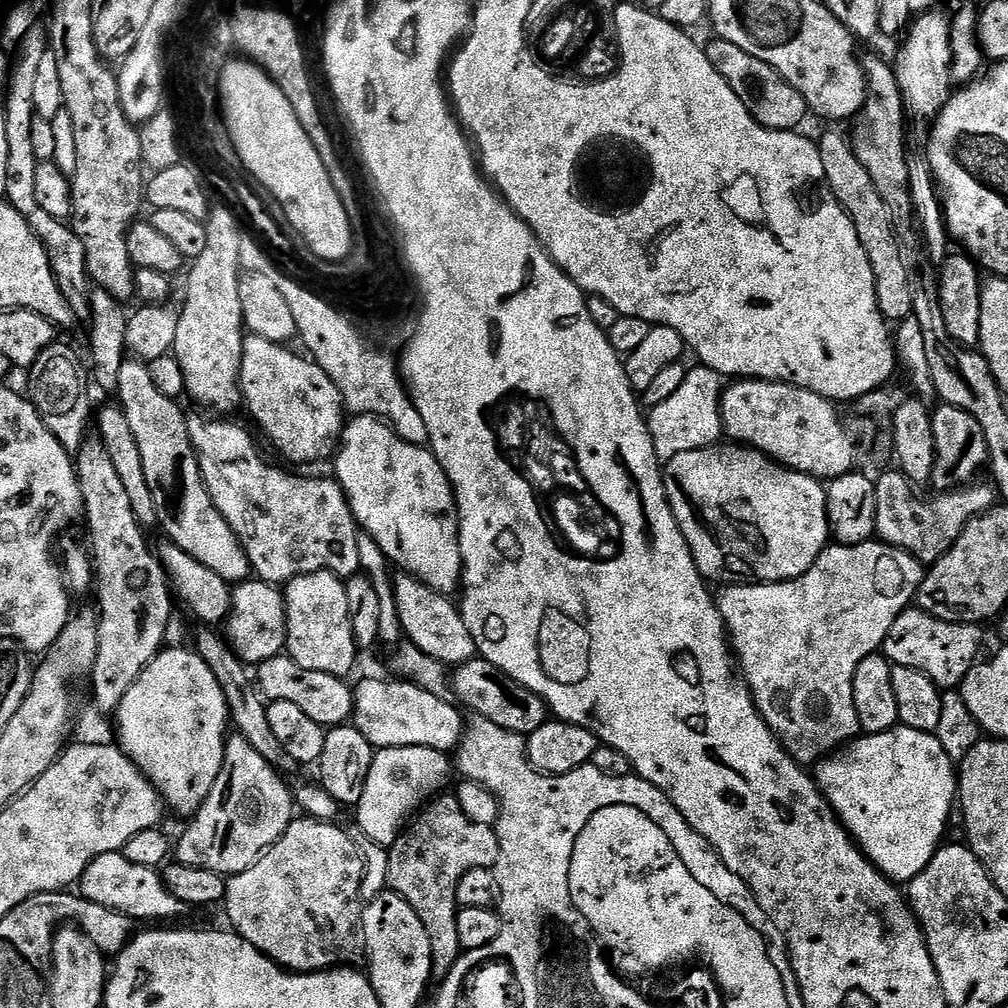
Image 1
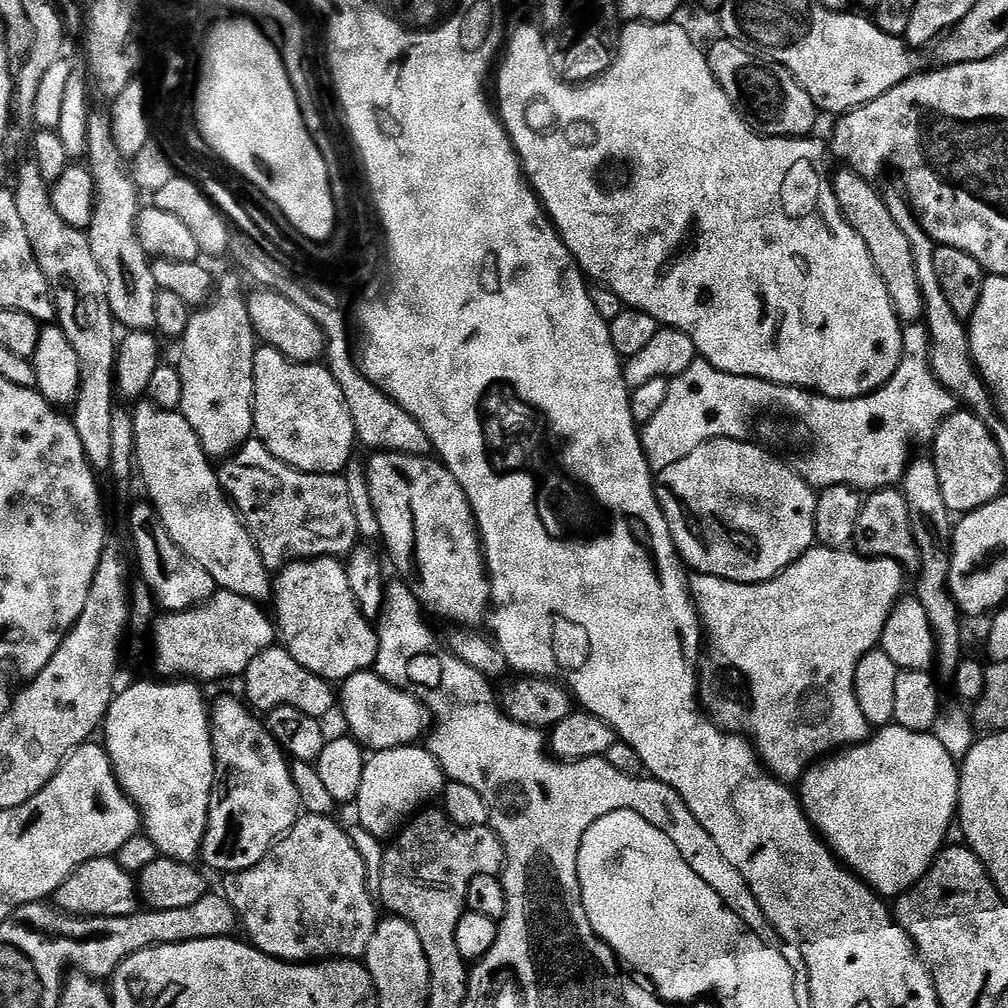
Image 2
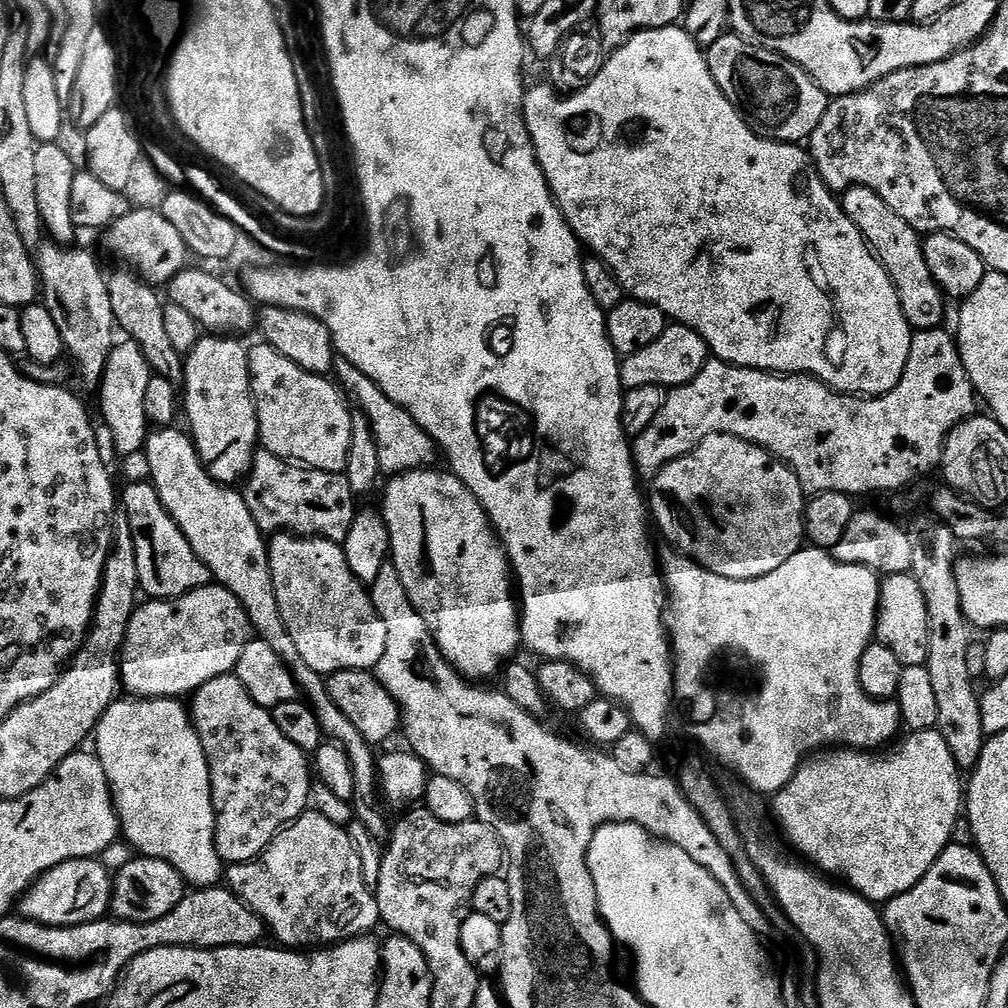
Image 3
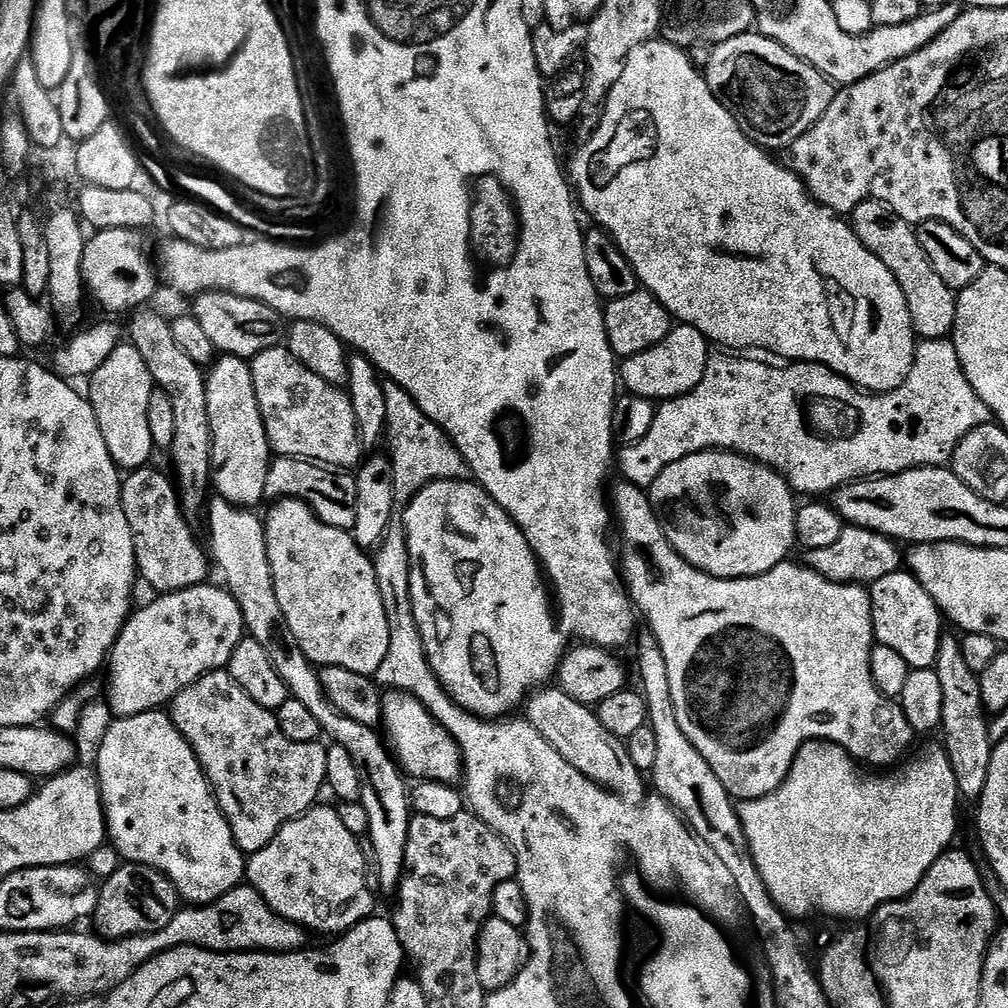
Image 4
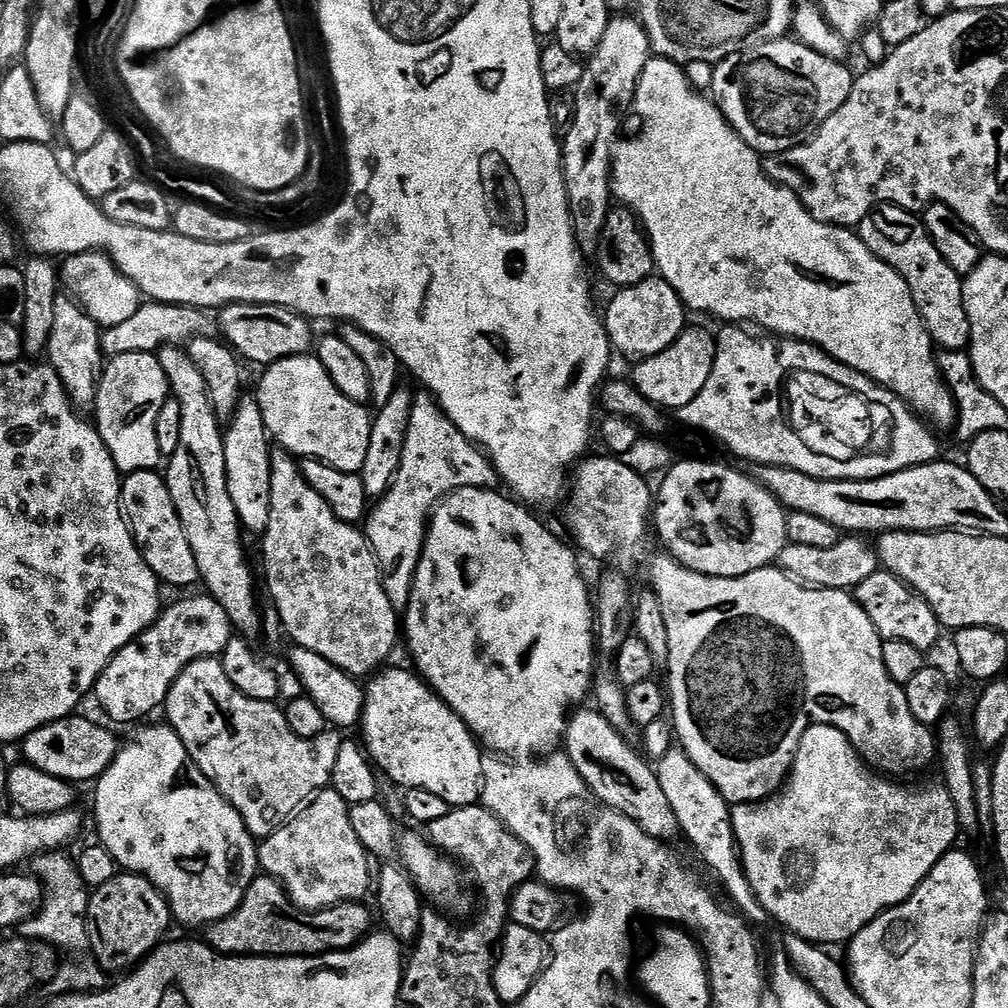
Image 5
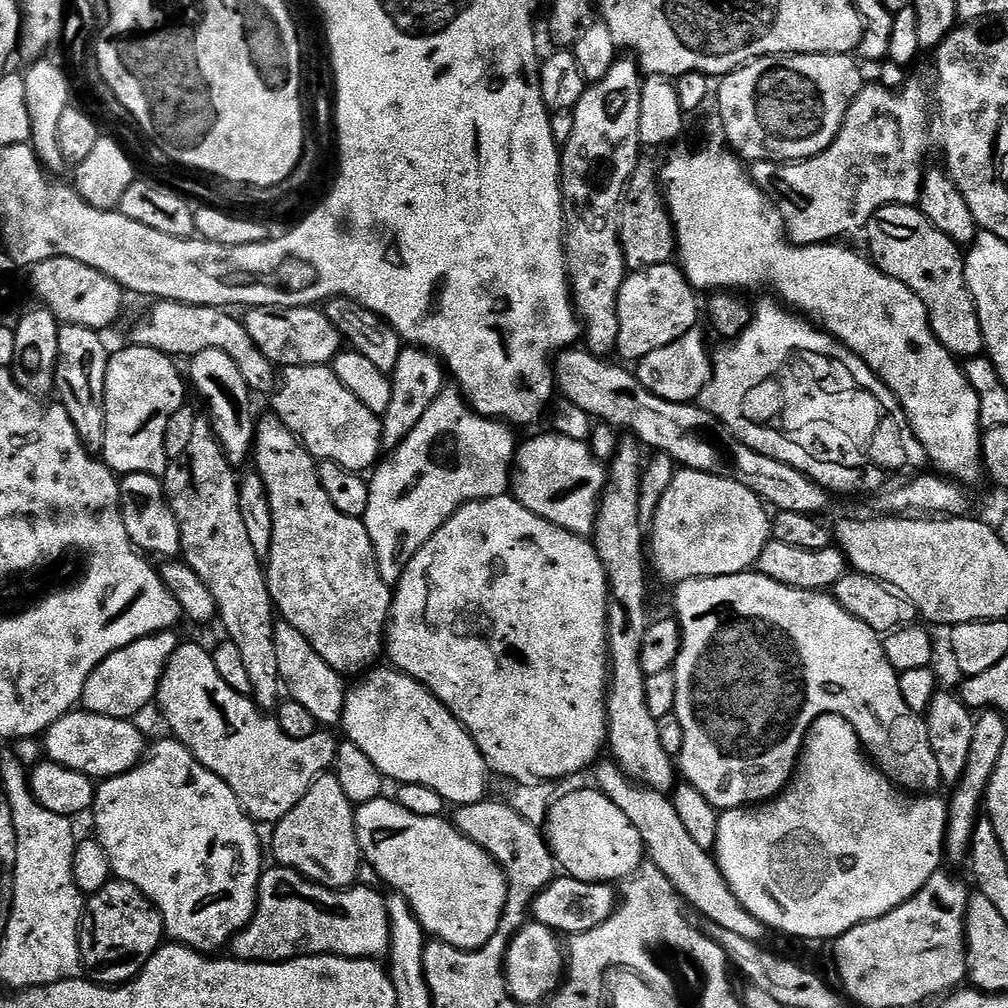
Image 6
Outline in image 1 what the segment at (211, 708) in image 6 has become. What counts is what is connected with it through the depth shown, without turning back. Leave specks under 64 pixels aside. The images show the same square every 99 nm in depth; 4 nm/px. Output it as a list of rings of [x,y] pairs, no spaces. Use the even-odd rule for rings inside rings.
[[[232,734],[224,741],[222,770],[214,790],[191,817],[188,829],[174,844],[174,860],[185,868],[201,868],[222,877],[237,876],[282,838],[294,819],[294,794],[284,785],[285,777],[272,767],[246,738]]]

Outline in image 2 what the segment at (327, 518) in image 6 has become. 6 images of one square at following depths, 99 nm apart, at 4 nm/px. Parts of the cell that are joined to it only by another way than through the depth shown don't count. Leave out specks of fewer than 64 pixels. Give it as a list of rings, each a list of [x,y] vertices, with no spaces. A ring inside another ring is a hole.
[[[323,556],[317,560],[296,560],[284,565],[274,580],[275,604],[274,620],[278,625],[279,639],[306,670],[329,682],[343,682],[354,674],[369,671],[375,665],[378,654],[376,628],[360,613],[354,594],[350,594],[344,564],[339,559]]]

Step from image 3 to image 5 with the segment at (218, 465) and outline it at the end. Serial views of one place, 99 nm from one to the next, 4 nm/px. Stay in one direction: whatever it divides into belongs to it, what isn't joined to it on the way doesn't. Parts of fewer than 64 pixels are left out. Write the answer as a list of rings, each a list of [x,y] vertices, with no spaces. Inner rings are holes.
[[[248,398],[237,404],[224,432],[226,486],[230,486],[230,498],[234,502],[234,510],[241,525],[256,534],[262,534],[270,522],[270,470],[273,451],[268,431],[262,422],[262,410],[256,405],[255,399]]]

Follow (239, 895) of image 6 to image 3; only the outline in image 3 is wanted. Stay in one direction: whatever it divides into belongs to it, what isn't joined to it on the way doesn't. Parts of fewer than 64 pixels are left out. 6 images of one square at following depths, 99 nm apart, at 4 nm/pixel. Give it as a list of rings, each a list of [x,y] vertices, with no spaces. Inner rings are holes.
[[[176,698],[113,700],[96,724],[94,755],[102,762],[102,770],[106,770],[123,839],[141,857],[174,866],[174,870],[182,874],[185,885],[196,890],[215,888],[225,875],[226,865],[216,849],[216,811],[212,801],[210,770],[189,709],[180,704],[183,703]]]

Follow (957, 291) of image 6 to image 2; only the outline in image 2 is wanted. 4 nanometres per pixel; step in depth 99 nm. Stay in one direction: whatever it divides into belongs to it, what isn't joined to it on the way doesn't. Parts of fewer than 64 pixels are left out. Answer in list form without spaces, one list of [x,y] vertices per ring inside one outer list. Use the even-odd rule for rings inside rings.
[[[846,167],[831,177],[832,189],[836,195],[838,206],[846,218],[846,222],[866,242],[870,250],[870,258],[874,258],[874,266],[878,274],[882,274],[882,282],[886,282],[886,290],[890,294],[890,302],[896,311],[896,317],[905,325],[914,324],[924,319],[924,299],[918,286],[918,272],[914,270],[914,256],[910,250],[910,242],[902,230],[898,230],[898,222],[890,218],[890,210],[886,210],[886,202],[881,189],[867,180],[862,174]]]

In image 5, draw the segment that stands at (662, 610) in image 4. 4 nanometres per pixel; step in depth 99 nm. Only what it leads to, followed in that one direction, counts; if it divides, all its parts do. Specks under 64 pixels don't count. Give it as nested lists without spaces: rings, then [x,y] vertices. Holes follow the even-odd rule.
[[[589,455],[575,465],[570,476],[564,520],[581,553],[589,552],[596,560],[616,556],[621,564],[617,565],[628,570],[635,560],[642,559],[648,552],[648,520],[650,524],[654,516],[654,488],[640,473],[630,470],[623,459],[605,455]],[[667,554],[656,556],[649,562],[648,580],[647,583],[662,606],[662,618],[666,618],[666,638],[670,642],[666,665],[666,696],[670,701],[670,724],[674,729],[675,739],[690,758],[690,762],[694,762],[694,766],[702,770],[702,774],[706,774],[706,778],[720,791],[729,805],[752,804],[755,800],[765,800],[778,791],[792,771],[792,759],[796,756],[798,742],[811,724],[829,724],[842,730],[842,734],[846,734],[860,759],[869,768],[892,778],[900,778],[903,772],[920,772],[928,763],[937,759],[937,737],[933,729],[927,724],[920,724],[918,718],[910,714],[910,702],[906,702],[902,685],[890,678],[886,662],[882,662],[884,641],[880,639],[878,630],[874,630],[874,622],[870,622],[866,610],[862,610],[851,591],[843,588],[813,588],[799,580],[793,580],[776,566],[759,568],[750,574],[734,578],[707,576],[690,570],[685,564],[679,564],[673,556]]]

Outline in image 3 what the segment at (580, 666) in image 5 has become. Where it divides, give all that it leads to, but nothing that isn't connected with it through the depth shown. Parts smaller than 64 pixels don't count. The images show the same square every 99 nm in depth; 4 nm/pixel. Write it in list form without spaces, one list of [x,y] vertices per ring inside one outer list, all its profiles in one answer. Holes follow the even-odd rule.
[[[413,470],[393,475],[389,479],[392,481],[384,488],[382,511],[384,513],[384,521],[388,527],[388,533],[390,534],[390,542],[392,543],[390,562],[398,570],[398,574],[402,578],[402,586],[406,586],[406,594],[410,598],[414,610],[418,610],[418,614],[422,614],[422,622],[426,622],[426,626],[436,643],[437,650],[444,655],[448,665],[455,668],[461,676],[469,681],[488,682],[484,680],[490,679],[491,676],[499,677],[501,675],[505,665],[515,657],[512,655],[515,654],[516,647],[519,649],[522,644],[520,638],[520,614],[517,601],[514,599],[512,565],[509,561],[508,553],[504,550],[504,545],[500,543],[500,537],[497,536],[495,528],[492,527],[492,521],[488,519],[488,511],[482,506],[482,502],[478,502],[476,495],[459,478],[452,475],[451,471],[428,471],[432,470]]]

